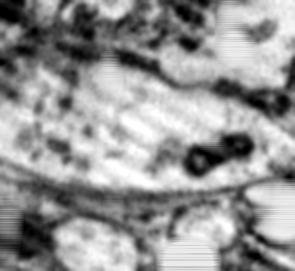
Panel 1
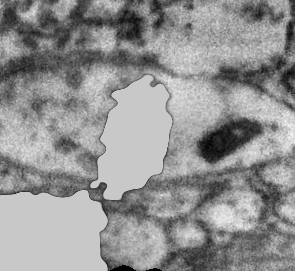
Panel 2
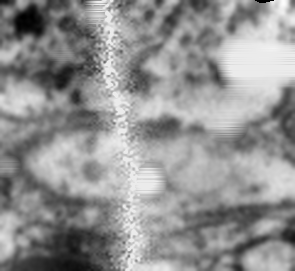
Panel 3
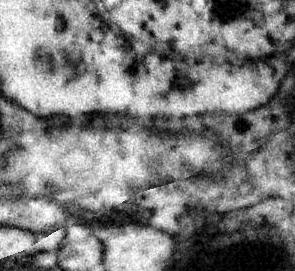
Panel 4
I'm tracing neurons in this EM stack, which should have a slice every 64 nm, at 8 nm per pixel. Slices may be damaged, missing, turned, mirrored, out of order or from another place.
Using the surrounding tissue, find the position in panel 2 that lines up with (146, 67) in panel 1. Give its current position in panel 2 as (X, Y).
(142, 58)

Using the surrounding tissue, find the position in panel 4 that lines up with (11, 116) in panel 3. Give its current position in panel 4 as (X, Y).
(266, 103)

